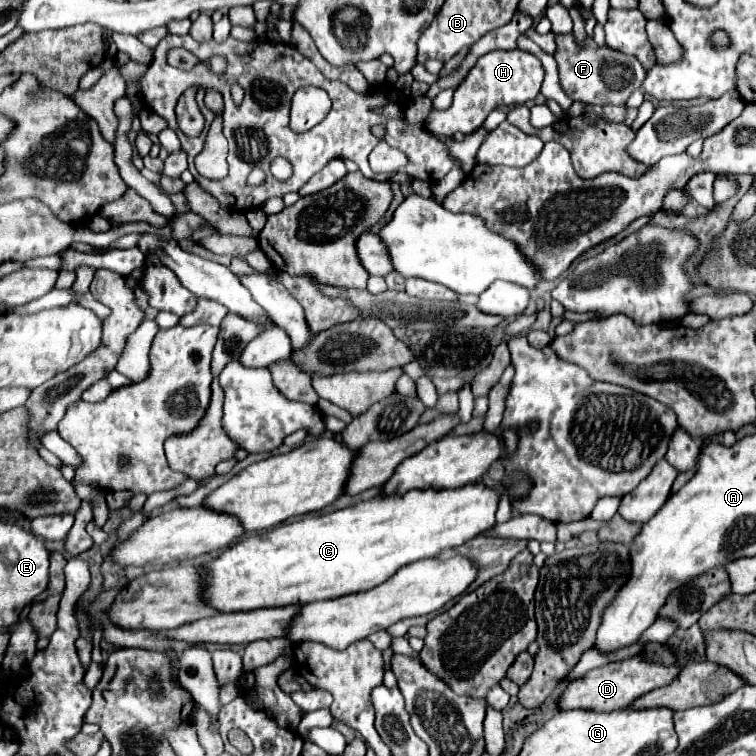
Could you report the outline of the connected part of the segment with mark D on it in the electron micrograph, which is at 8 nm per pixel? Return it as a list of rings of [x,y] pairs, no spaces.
[[[640,655],[624,659],[624,661],[614,661],[604,667],[588,671],[584,677],[568,683],[568,687],[562,691],[562,695],[556,701],[556,707],[562,711],[568,709],[588,709],[596,713],[610,713],[618,709],[626,709],[634,699],[640,695],[668,685],[676,675],[680,673],[680,663],[676,665],[660,665],[660,663],[650,663],[644,661]]]

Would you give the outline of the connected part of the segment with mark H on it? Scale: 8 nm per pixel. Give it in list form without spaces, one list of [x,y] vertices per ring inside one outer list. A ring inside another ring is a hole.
[[[522,49],[490,51],[478,59],[478,63],[470,69],[466,79],[456,87],[450,109],[432,111],[424,125],[434,133],[444,133],[444,135],[452,135],[456,131],[464,135],[472,133],[484,123],[490,111],[504,105],[508,107],[508,105],[522,105],[526,101],[532,101],[540,93],[542,79],[544,79],[544,69],[536,55]]]

